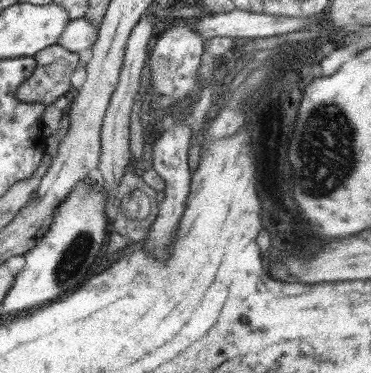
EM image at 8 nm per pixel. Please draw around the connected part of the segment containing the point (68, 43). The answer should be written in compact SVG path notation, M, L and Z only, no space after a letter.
M82 17L70 19L62 35L58 36L56 44L64 47L70 53L80 53L86 55L86 59L91 56L91 47L98 39L99 27L92 25L88 19Z

